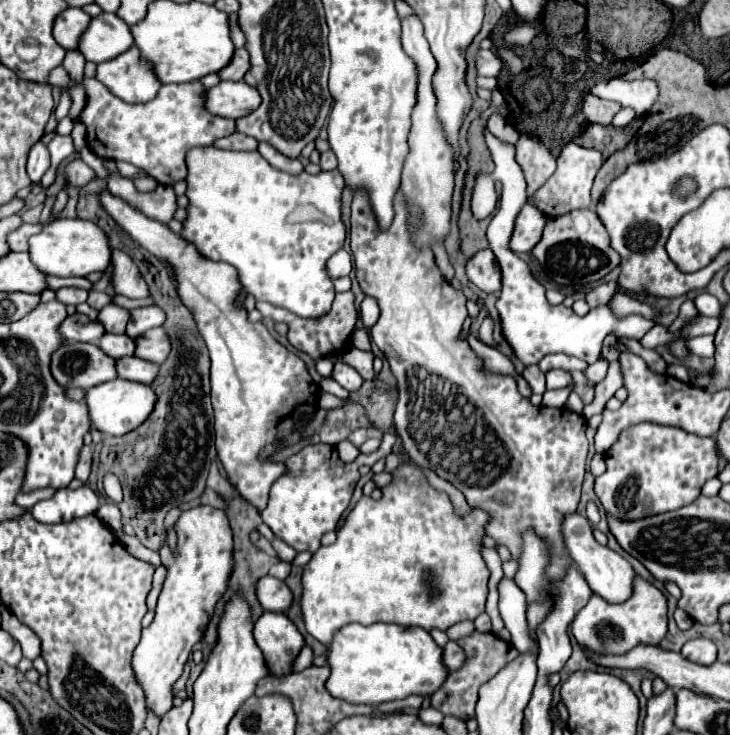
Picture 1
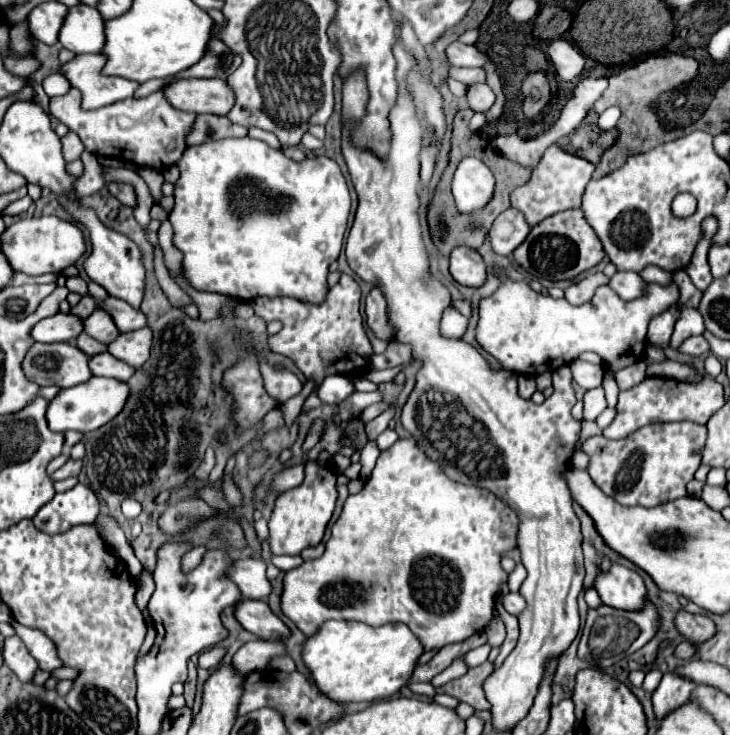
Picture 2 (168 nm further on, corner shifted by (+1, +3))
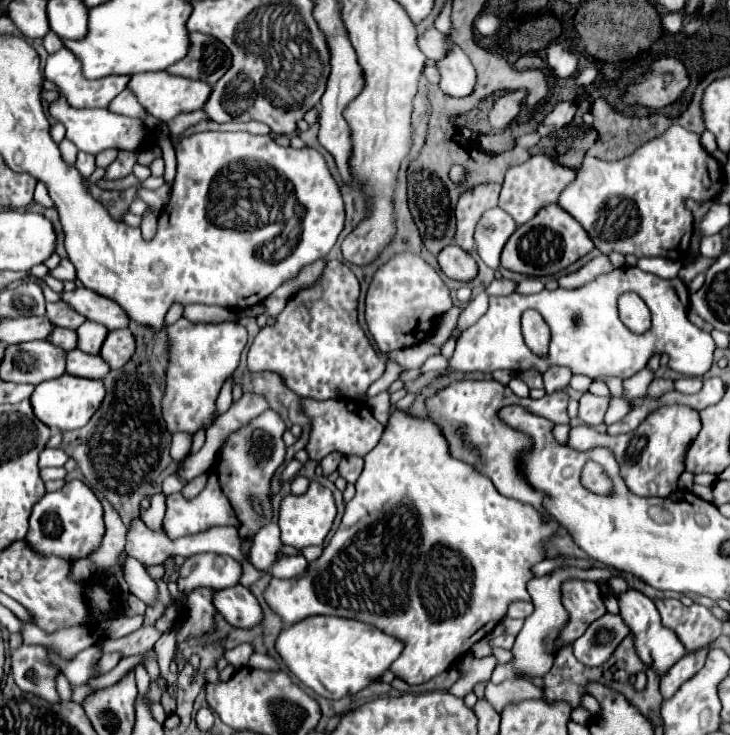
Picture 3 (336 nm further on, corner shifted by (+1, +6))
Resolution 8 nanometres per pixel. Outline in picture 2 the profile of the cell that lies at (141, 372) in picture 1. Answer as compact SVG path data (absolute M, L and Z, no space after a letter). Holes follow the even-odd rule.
M103 353L103 355L91 357L89 367L91 367L93 375L99 375L99 377L113 377L113 379L119 379L119 381L131 379L131 375L137 371L135 367L123 363L121 359L115 359L111 353Z

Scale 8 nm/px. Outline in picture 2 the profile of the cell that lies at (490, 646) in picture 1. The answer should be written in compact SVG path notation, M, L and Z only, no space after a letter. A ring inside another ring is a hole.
M485 661L483 665L469 669L463 677L453 679L447 685L437 687L437 693L451 695L463 703L469 703L473 709L489 709L489 703L483 695L483 681L493 673L493 661Z

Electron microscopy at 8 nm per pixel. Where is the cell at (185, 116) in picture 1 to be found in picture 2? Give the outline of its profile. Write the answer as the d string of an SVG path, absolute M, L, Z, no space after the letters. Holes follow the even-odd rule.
M71 89L67 95L51 99L49 111L53 117L57 117L61 123L65 123L71 131L75 131L81 137L89 153L123 159L135 163L137 167L149 167L159 173L179 163L183 151L187 149L185 139L191 133L197 119L195 113L185 113L171 107L163 91L151 93L141 99L125 99L95 111L83 111L79 91Z

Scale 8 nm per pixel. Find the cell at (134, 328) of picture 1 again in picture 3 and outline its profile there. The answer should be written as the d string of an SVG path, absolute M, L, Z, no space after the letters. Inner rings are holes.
M75 288L71 292L63 292L61 302L67 302L69 308L79 312L87 320L103 324L107 330L127 328L129 324L127 314L113 300L97 296L89 288Z

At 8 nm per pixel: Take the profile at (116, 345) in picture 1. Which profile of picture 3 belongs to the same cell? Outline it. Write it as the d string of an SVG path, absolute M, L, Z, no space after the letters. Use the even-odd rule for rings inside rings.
M55 328L51 332L51 336L47 336L47 340L51 340L51 344L55 344L63 350L77 348L77 334L73 330L67 330L67 328Z

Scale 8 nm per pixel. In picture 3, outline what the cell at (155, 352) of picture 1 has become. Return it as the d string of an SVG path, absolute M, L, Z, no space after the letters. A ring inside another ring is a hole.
M129 328L109 332L101 346L101 358L109 364L111 370L117 370L123 364L127 364L133 352L135 352L135 340Z

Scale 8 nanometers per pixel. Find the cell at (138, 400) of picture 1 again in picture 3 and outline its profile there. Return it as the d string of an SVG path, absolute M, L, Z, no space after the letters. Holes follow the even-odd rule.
M63 374L55 380L47 380L43 384L37 384L31 394L31 408L33 414L47 424L51 430L75 430L89 422L89 418L99 408L101 400L105 396L105 386L99 380L91 378L77 378L71 374Z

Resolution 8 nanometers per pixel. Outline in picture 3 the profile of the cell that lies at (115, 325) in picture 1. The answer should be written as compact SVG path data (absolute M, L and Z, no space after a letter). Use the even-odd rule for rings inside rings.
M83 322L81 328L77 330L77 340L79 340L79 350L87 352L87 354L99 354L101 344L107 336L107 328L103 328L101 324L95 322Z

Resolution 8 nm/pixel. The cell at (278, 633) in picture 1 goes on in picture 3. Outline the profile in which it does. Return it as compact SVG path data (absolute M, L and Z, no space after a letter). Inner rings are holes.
M241 584L213 592L215 610L237 628L257 626L263 618L257 598Z

